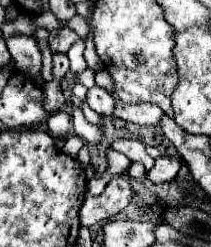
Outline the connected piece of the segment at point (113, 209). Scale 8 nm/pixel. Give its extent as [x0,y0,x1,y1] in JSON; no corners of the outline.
[80,177,132,227]

